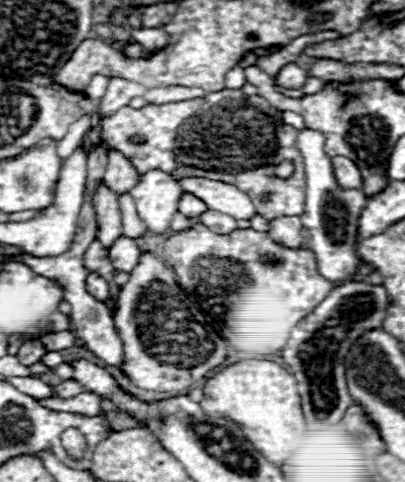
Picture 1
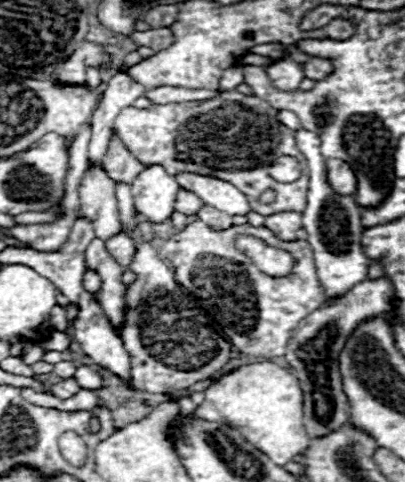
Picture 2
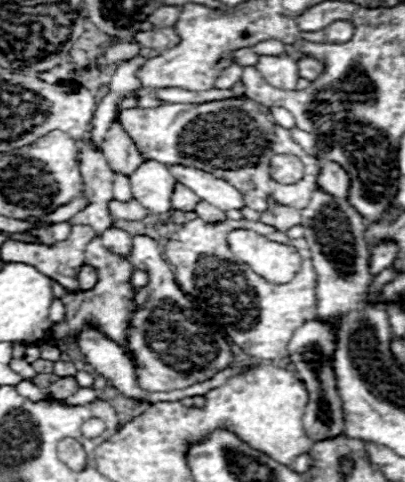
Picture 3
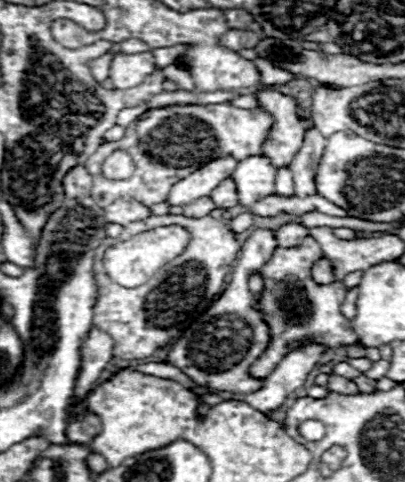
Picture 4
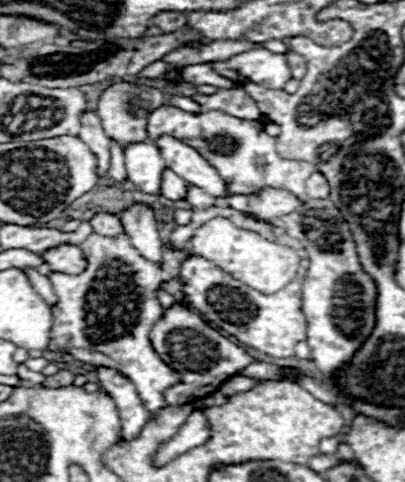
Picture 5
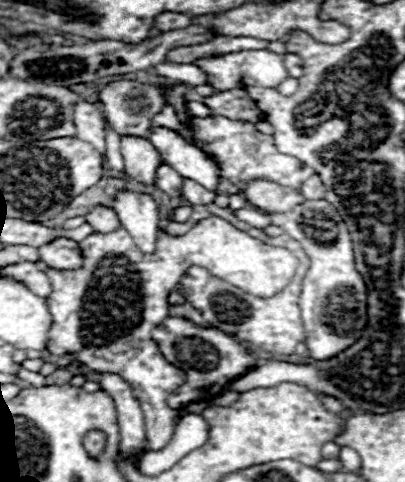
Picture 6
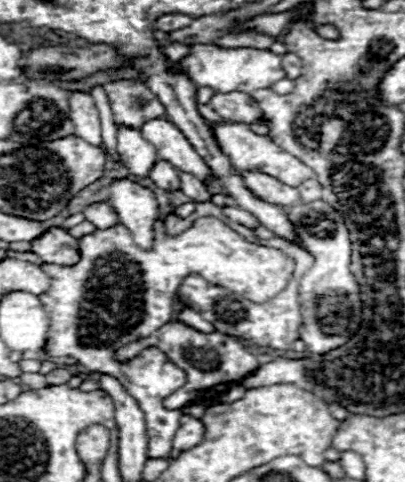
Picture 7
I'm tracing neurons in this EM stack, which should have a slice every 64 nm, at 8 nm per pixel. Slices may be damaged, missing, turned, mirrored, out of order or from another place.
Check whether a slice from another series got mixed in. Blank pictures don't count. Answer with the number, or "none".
none

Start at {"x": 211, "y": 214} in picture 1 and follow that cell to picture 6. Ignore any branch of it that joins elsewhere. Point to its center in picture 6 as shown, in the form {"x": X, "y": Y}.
{"x": 196, "y": 194}

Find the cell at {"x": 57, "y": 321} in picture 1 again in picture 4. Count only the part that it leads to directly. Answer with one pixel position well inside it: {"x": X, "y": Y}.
{"x": 348, "y": 307}

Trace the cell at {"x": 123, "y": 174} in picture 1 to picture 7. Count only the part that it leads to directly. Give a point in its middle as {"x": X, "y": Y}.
{"x": 124, "y": 96}

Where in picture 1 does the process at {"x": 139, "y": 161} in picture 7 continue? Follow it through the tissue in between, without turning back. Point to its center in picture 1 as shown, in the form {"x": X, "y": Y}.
{"x": 156, "y": 198}

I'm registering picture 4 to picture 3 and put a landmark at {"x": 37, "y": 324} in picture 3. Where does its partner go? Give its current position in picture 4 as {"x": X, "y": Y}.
{"x": 367, "y": 324}

